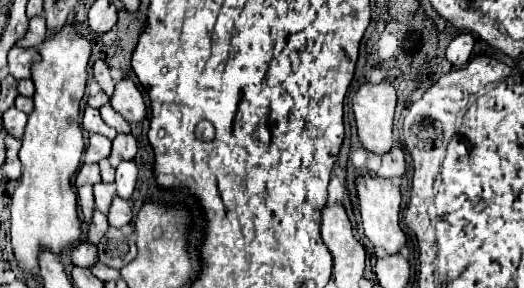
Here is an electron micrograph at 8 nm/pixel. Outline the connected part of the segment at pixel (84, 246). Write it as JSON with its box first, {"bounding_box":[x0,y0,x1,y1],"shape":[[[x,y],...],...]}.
{"bounding_box":[70,240,96,268],"shape":[[[80,240],[78,246],[72,248],[70,256],[72,256],[72,262],[74,262],[76,266],[90,268],[90,264],[96,262],[96,246],[90,244],[88,240]]]}

